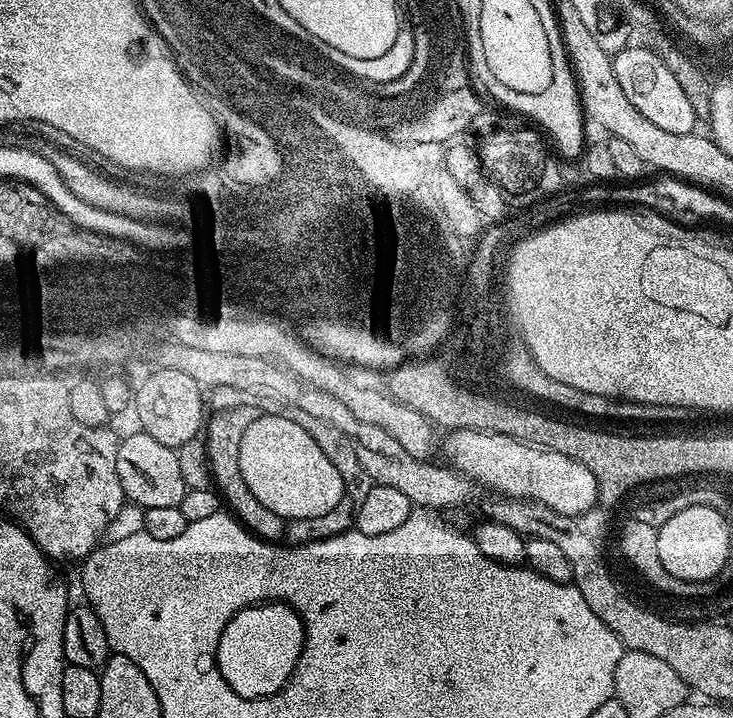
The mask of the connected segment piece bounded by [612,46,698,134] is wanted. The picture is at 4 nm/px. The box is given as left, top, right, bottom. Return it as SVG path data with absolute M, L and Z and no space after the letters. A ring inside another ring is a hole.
M624 47L612 56L612 69L626 98L630 98L630 102L638 109L638 114L650 118L654 126L662 126L662 130L670 130L670 134L697 131L698 121L694 109L660 54L648 47Z

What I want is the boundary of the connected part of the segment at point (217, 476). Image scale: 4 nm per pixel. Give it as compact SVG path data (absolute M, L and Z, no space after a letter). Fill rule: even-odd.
M247 402L234 408L215 411L205 423L204 441L207 446L207 458L211 466L213 483L224 499L225 505L252 535L268 541L268 516L260 516L262 502L250 493L246 480L242 478L241 466L238 464L242 435L247 427L256 422L262 414L261 408L254 404L257 403Z

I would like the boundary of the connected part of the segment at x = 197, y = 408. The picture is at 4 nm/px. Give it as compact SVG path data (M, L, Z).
M156 368L134 392L134 413L140 419L139 427L162 446L178 449L182 442L200 436L206 420L206 396L200 384L173 368Z

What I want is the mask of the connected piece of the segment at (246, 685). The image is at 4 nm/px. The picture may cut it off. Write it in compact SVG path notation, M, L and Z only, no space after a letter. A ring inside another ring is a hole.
M279 602L251 604L249 608L234 613L230 622L226 622L226 630L222 630L222 638L218 642L216 665L222 678L226 678L230 690L234 690L234 694L247 700L263 700L264 688L260 688L260 684L272 684L275 692L280 692L286 687L292 678L288 664L284 664L284 660L288 660L288 632L304 632L304 628L292 628L292 616L295 612L289 604ZM260 644L264 644L264 648L268 648L268 652L264 652L264 656L260 656Z

